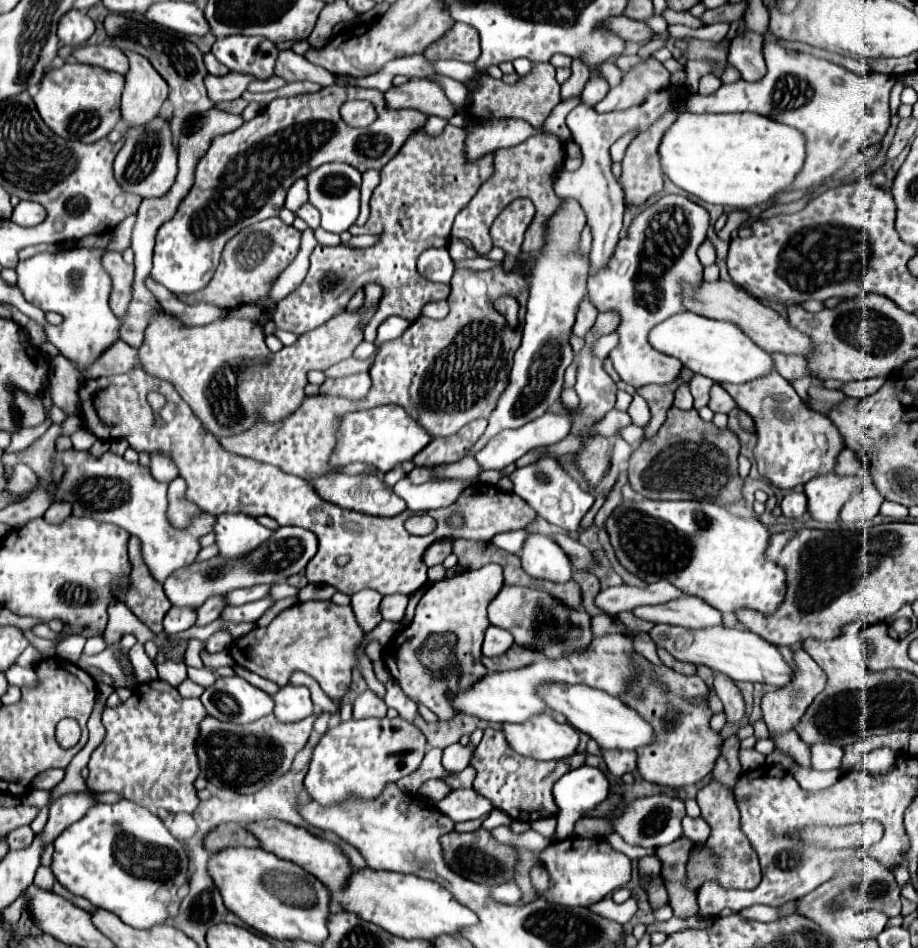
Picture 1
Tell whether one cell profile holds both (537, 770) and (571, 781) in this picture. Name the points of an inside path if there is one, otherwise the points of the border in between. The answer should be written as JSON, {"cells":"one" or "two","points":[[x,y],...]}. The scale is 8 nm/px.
{"cells":"two","points":[[555,816],[558,814],[558,807],[552,796],[553,785],[566,772],[584,765]]}

